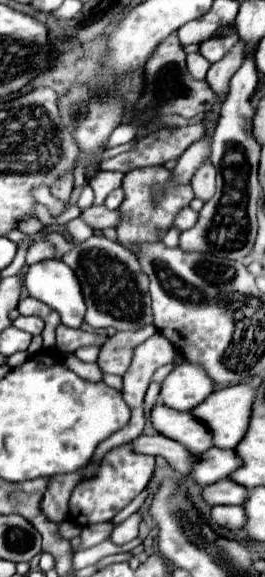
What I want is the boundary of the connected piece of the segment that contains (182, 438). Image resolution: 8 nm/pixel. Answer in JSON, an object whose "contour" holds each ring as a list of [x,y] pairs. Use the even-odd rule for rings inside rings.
{"contour":[[[158,402],[152,410],[150,420],[160,434],[164,434],[172,440],[178,440],[190,452],[204,452],[214,446],[212,432],[206,428],[206,424],[202,424],[200,420],[196,420],[190,414],[176,412]]]}

